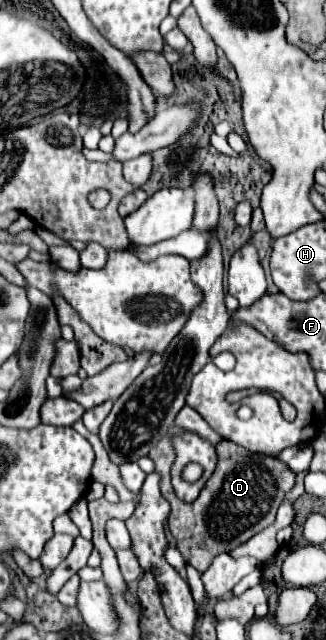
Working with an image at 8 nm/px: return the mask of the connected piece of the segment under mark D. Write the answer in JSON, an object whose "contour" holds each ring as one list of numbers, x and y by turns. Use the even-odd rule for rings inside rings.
{"contour":[[171,426,171,430,151,448,149,458,155,462,155,470,159,470,163,482,161,492,171,504,171,516,169,516,169,530,177,538,177,546,195,570,203,572,211,562,225,552,231,552,257,532,261,532,267,524,275,520,275,512,279,508,279,502,283,500,285,492,293,488,295,484,295,472,277,456,263,456,263,454,251,454,249,450,243,450,243,446,221,440,215,446,217,450,217,468,207,480,205,488,201,490,199,498,195,502,183,502,177,498,173,486,171,486,171,466,175,462,175,448,173,438,179,434,185,434,185,428]]}

